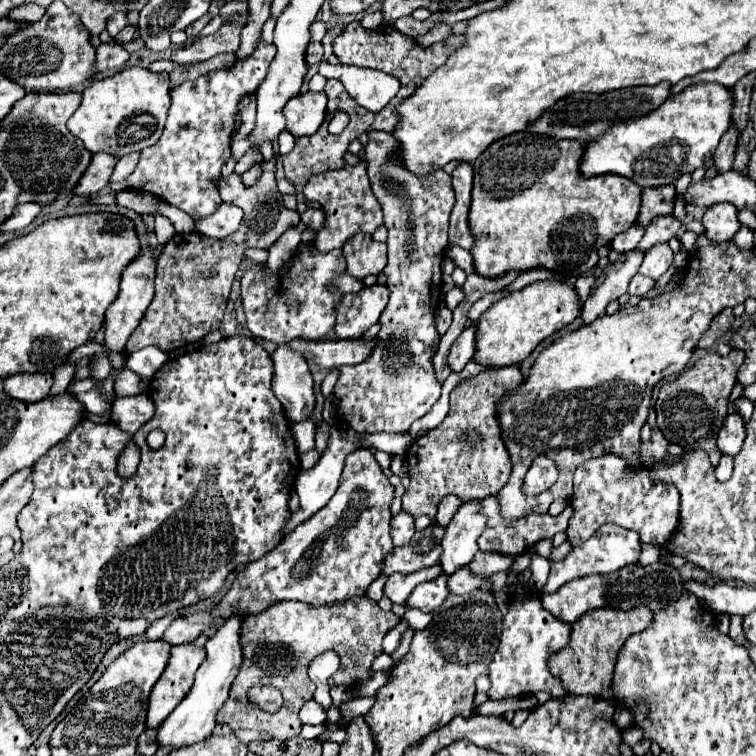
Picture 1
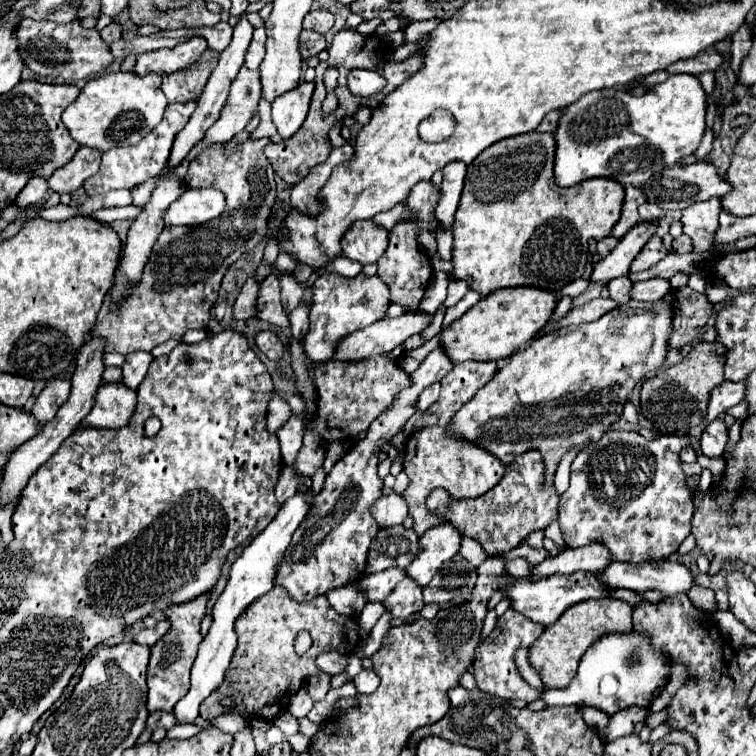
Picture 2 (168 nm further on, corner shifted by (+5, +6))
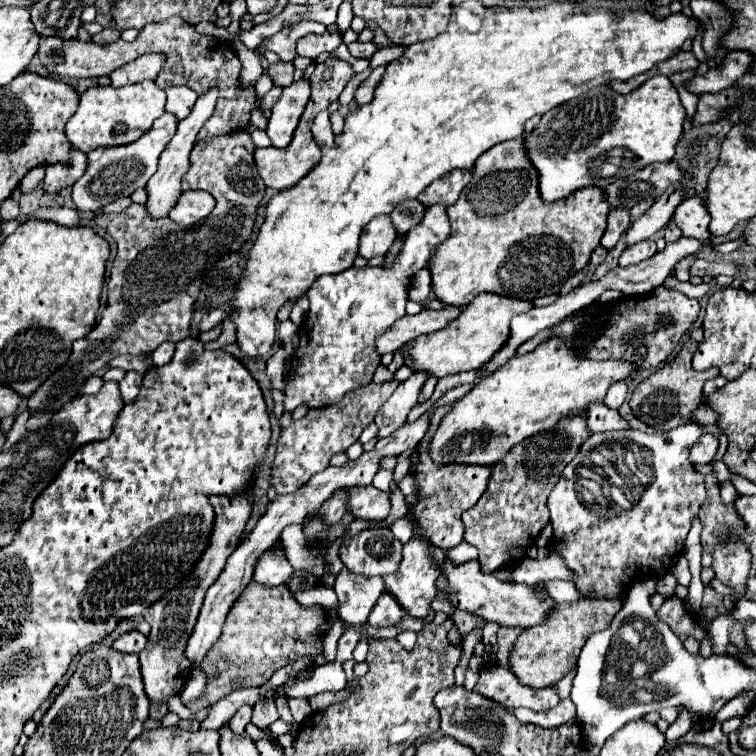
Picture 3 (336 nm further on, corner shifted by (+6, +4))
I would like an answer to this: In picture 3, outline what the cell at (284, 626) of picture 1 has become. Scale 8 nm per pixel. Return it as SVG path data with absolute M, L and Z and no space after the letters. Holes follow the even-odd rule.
M249 584L241 598L233 604L215 648L211 648L211 652L203 658L201 668L209 676L207 692L195 700L195 704L187 704L187 708L197 712L225 698L233 690L263 686L279 668L305 656L315 658L317 654L323 654L323 636L319 634L319 628L325 624L325 608L301 606L287 586L255 588L255 584Z

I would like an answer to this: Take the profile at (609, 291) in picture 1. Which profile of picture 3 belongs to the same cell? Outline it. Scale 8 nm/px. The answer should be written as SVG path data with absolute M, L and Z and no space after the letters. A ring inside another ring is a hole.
M667 192L667 196L661 196L641 218L633 220L631 228L627 230L625 242L627 246L633 246L641 240L649 240L653 238L661 228L665 228L671 218L675 208L679 206L679 202L683 200L681 192Z

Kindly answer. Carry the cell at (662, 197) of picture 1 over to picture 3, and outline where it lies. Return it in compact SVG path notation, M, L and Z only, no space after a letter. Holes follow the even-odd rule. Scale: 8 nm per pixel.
M617 206L617 208L611 208L609 212L609 220L607 220L607 230L601 238L601 246L611 250L619 238L623 236L623 232L631 226L631 214L629 214L629 208L623 208L623 206Z

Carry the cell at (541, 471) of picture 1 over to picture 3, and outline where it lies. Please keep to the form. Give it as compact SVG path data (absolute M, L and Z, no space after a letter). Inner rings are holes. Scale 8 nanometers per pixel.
M577 416L523 440L519 446L511 448L511 452L499 464L493 466L489 488L479 502L463 514L463 538L479 550L479 564L483 572L489 574L507 564L517 566L527 556L527 548L549 524L547 498L551 490L559 482L567 462L573 460L587 438L589 430L585 418Z

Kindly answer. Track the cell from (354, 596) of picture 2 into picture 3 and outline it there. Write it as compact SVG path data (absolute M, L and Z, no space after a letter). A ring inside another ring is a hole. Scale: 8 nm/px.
M319 586L319 588L311 588L311 592L297 592L293 594L297 602L301 602L303 606L311 606L311 604L321 604L325 610L333 610L337 612L339 608L339 600L333 588L327 586Z

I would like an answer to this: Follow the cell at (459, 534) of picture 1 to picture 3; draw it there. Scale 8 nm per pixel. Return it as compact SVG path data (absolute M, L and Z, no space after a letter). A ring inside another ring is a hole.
M411 538L403 546L403 560L401 560L401 566L399 566L399 574L395 572L395 574L383 578L385 586L387 586L387 592L391 592L399 600L399 604L403 608L407 608L407 612L415 618L425 618L431 600L437 596L435 580L441 574L441 566L439 566L437 560L433 560L433 556L431 556L433 548L431 546L433 544L427 544L427 540Z

